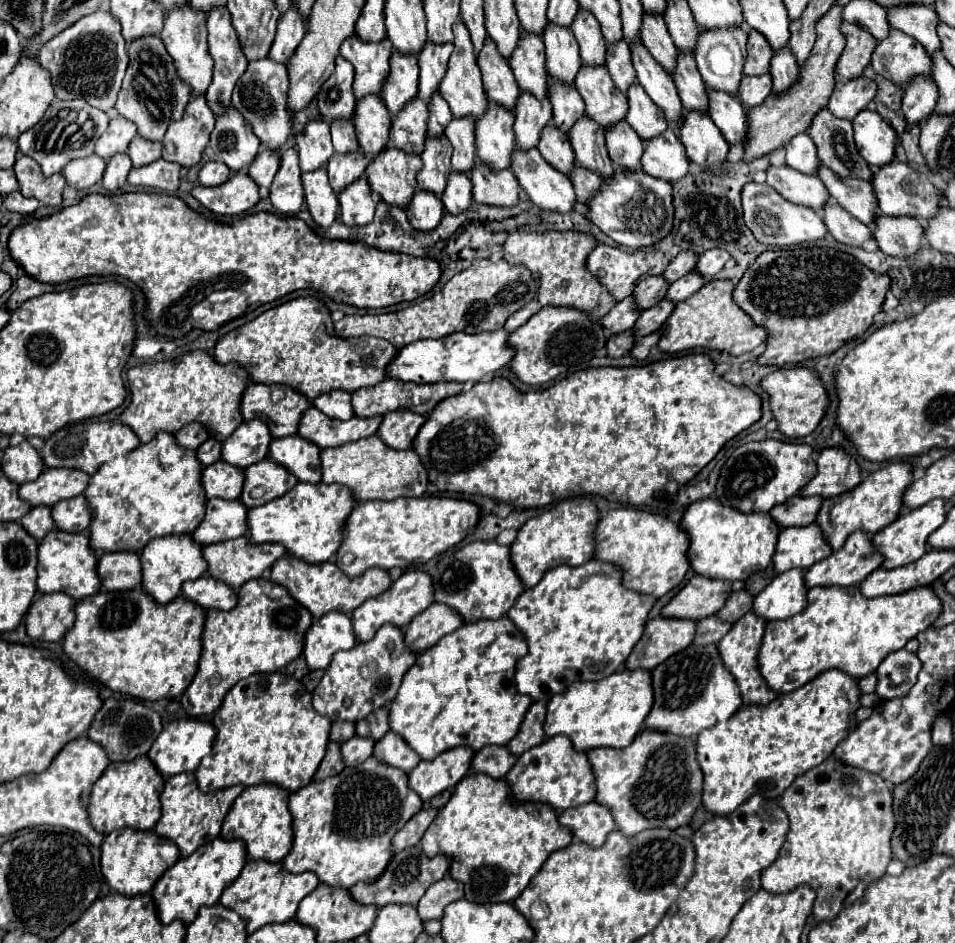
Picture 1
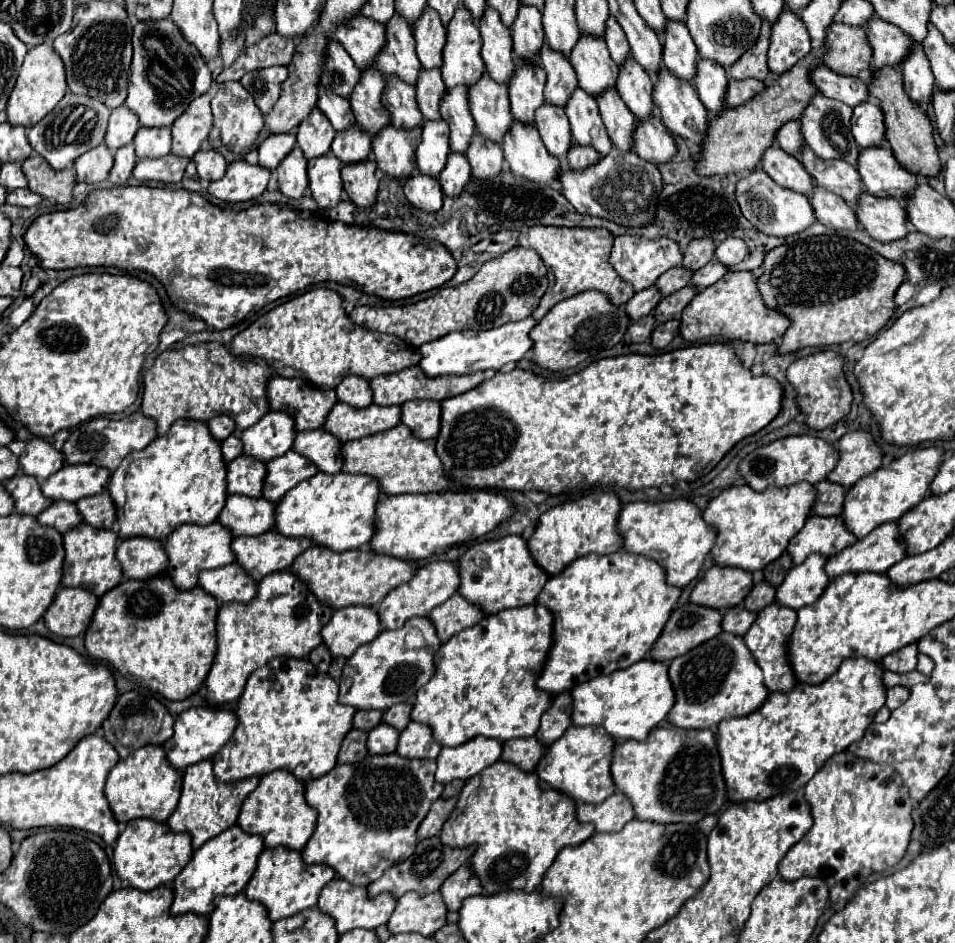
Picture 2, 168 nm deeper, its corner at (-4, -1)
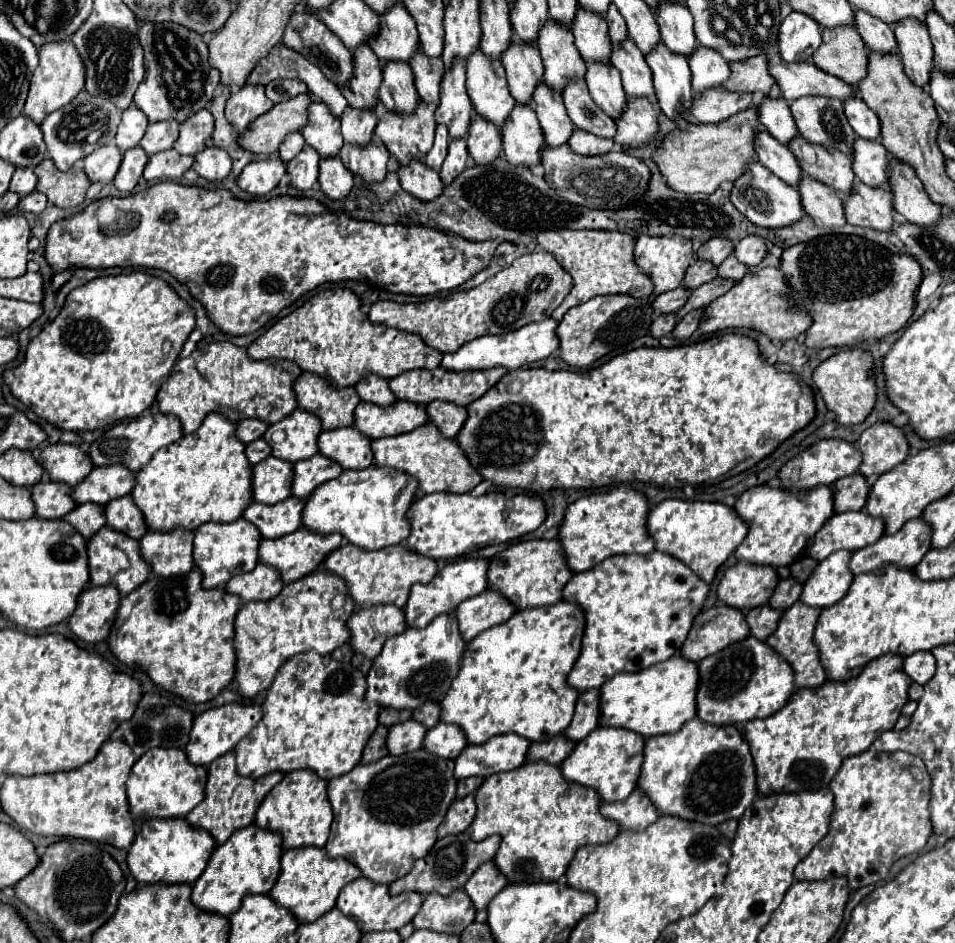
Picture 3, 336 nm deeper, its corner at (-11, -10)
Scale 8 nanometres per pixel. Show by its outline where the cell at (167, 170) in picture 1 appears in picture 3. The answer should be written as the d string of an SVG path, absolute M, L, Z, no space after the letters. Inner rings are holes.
M176 150L158 152L152 156L144 168L144 178L152 180L178 180L184 176L186 170L192 168L194 156L182 156Z

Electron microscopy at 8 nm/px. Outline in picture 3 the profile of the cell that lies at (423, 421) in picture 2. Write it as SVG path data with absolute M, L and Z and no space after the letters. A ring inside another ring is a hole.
M440 400L428 404L426 414L428 414L428 422L436 424L440 434L448 438L454 438L466 420L466 408L460 408L448 402L440 402Z

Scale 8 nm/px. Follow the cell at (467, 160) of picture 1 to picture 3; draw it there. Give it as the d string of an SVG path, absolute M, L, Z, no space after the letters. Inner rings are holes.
M460 60L454 62L452 70L444 74L440 84L440 104L436 108L436 120L446 124L450 140L466 138L472 122L472 102L466 94L466 70Z

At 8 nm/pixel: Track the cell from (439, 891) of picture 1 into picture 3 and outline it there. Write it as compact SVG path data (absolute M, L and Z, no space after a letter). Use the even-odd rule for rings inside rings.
M486 862L472 874L468 884L464 884L464 892L472 900L476 912L480 912L504 886L506 886L506 878L498 872L494 862Z

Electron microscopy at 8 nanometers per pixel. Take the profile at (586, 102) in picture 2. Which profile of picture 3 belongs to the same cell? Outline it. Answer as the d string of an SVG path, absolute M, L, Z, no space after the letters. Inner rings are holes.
M584 82L568 84L562 98L564 98L564 106L568 110L568 116L576 128L580 128L584 132L592 132L594 136L600 136L600 138L614 138L614 134L616 134L614 120L608 118L594 104Z

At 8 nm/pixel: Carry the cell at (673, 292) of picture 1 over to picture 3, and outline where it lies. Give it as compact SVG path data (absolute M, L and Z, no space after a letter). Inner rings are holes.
M728 256L720 266L718 266L718 278L724 278L724 280L742 280L742 276L746 274L746 266L740 264L734 256Z

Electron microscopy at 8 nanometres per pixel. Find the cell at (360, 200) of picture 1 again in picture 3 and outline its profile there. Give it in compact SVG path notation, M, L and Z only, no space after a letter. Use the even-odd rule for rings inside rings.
M344 144L340 158L344 166L364 184L380 184L386 176L388 150L382 144L368 144L368 148L352 148L350 144Z

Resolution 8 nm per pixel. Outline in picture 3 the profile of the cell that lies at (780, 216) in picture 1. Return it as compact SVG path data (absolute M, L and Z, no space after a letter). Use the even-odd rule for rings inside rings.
M754 162L750 170L734 182L730 200L752 224L760 228L784 228L798 222L804 216L804 210L800 204L800 192L784 184L778 176L774 176L768 168L764 168L758 162Z

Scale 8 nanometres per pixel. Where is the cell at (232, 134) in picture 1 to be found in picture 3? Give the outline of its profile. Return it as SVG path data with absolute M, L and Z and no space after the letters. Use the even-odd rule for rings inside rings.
M242 86L232 92L226 100L226 120L238 130L244 132L258 116L266 114L274 104L266 98L264 86Z

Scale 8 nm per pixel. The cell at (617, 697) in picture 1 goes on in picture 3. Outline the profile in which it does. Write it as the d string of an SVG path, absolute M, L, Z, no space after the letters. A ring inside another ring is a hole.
M672 656L660 664L634 674L616 674L600 688L600 726L632 730L644 738L676 732L686 720L696 716L696 662Z

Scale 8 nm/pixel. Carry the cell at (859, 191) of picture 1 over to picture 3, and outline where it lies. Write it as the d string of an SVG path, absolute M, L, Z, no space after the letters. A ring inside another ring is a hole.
M796 136L790 142L792 154L798 158L800 168L806 176L816 178L818 182L834 188L840 196L848 196L854 188L854 172L852 158L836 152L834 148L826 150L816 144L806 142L802 136Z

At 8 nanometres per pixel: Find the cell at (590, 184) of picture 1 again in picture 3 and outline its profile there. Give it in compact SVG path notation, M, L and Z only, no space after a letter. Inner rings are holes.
M574 130L572 138L568 140L568 146L580 154L580 156L602 156L602 154L608 154L612 152L614 148L614 142L612 140L604 140L604 138L598 138L590 132L582 132L582 130Z

